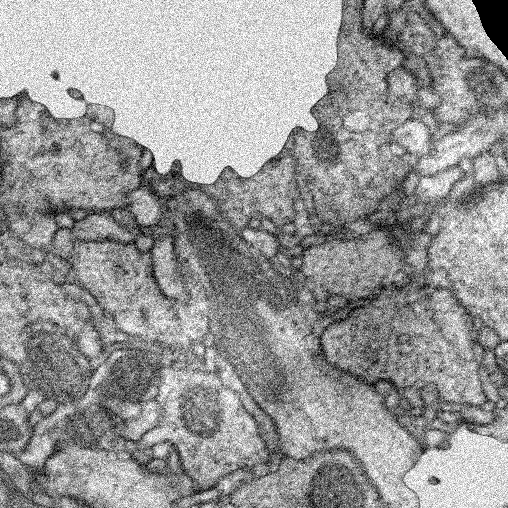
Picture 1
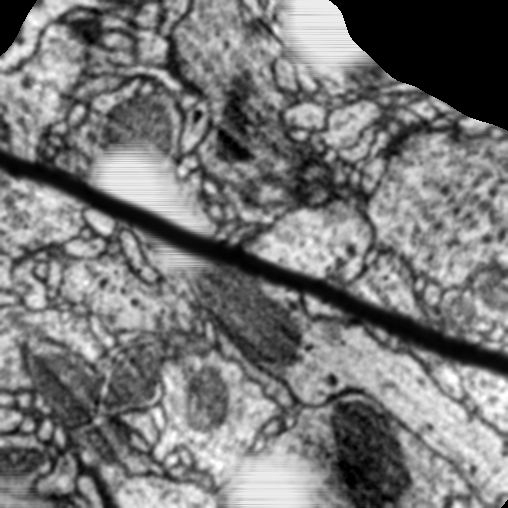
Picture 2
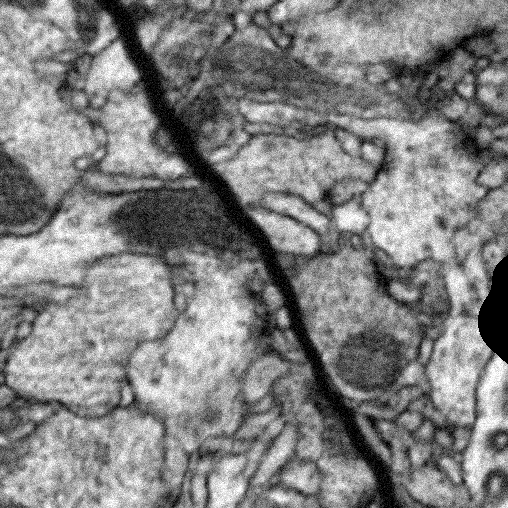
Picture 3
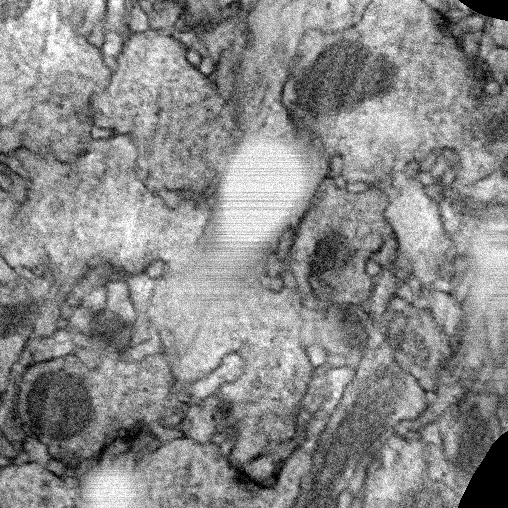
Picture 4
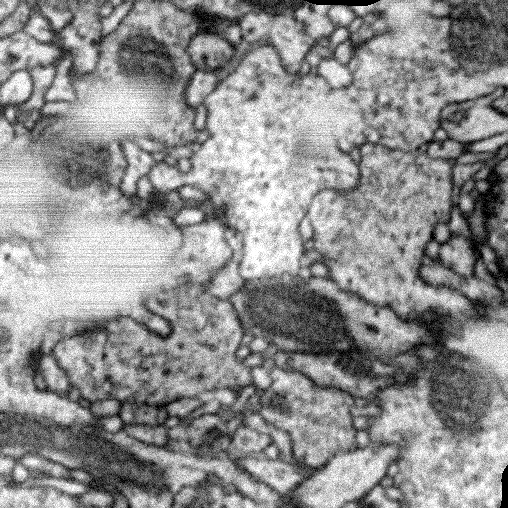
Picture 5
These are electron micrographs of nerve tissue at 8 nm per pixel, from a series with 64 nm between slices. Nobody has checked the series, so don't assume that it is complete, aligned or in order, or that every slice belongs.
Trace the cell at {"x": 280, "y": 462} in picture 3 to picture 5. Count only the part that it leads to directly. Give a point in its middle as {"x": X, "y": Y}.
{"x": 199, "y": 85}

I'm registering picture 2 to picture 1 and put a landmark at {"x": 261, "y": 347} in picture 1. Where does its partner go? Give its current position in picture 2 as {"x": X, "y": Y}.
{"x": 250, "y": 309}

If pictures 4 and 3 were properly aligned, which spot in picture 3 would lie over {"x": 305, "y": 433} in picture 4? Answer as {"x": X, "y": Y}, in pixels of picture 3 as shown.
{"x": 323, "y": 125}

